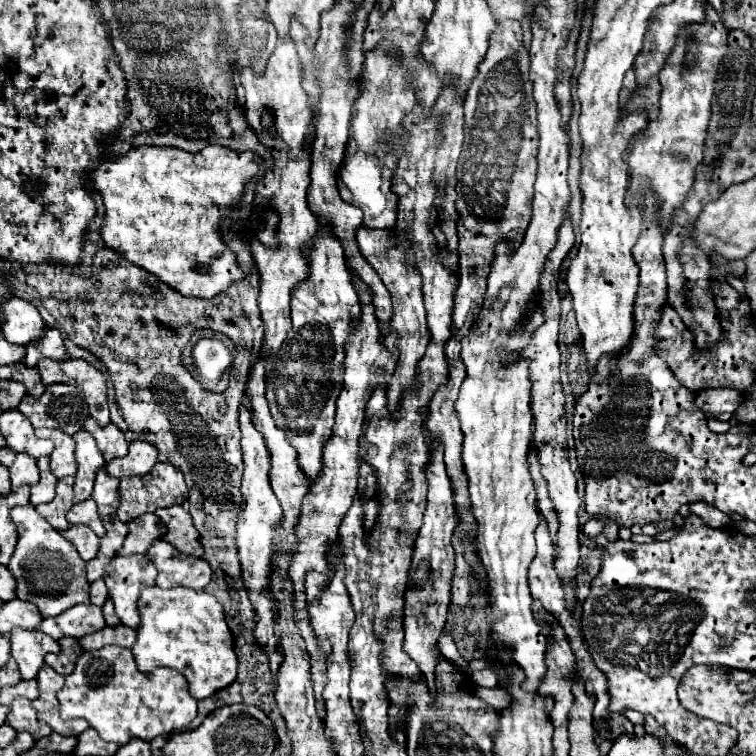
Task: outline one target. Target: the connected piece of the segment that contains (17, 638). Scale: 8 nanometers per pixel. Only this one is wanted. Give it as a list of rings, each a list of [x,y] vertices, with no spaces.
[[[16,628],[10,634],[10,646],[24,680],[36,678],[48,652],[60,652],[60,644],[42,630]]]

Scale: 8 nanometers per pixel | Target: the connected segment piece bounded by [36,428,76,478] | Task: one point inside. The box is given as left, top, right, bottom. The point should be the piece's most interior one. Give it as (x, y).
(62, 462)

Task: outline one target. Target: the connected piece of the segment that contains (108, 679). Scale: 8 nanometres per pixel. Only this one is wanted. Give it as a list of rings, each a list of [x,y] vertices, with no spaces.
[[[120,646],[82,652],[74,672],[66,676],[58,700],[64,720],[84,718],[100,738],[116,744],[128,744],[132,738],[150,742],[156,736],[186,728],[196,718],[196,700],[188,694],[186,678],[180,672],[160,668],[142,674],[136,668],[132,652]]]

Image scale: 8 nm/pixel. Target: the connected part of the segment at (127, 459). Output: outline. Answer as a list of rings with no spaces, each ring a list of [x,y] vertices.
[[[134,440],[130,442],[128,454],[124,458],[114,458],[112,462],[108,462],[106,470],[116,478],[140,476],[140,474],[148,474],[148,470],[152,470],[156,462],[158,462],[156,446],[144,440]]]

